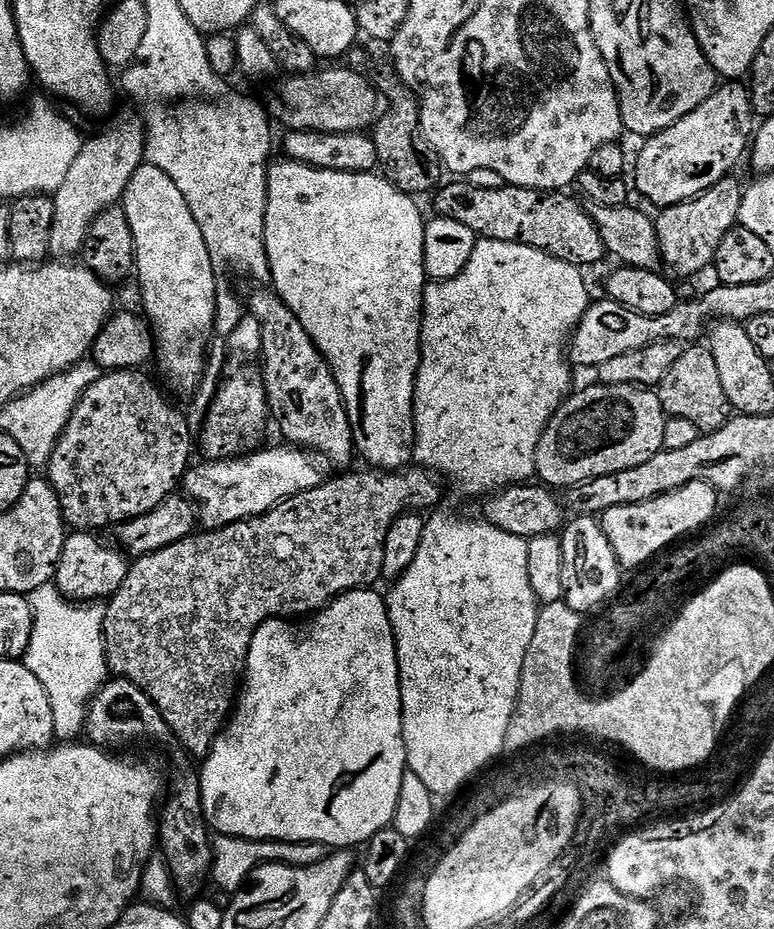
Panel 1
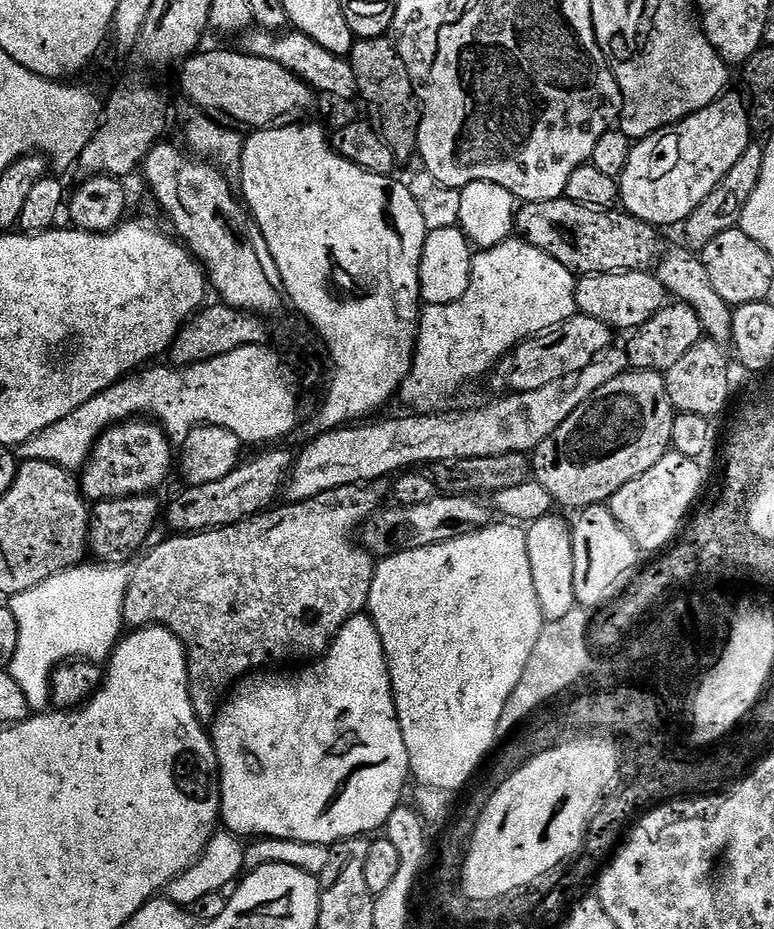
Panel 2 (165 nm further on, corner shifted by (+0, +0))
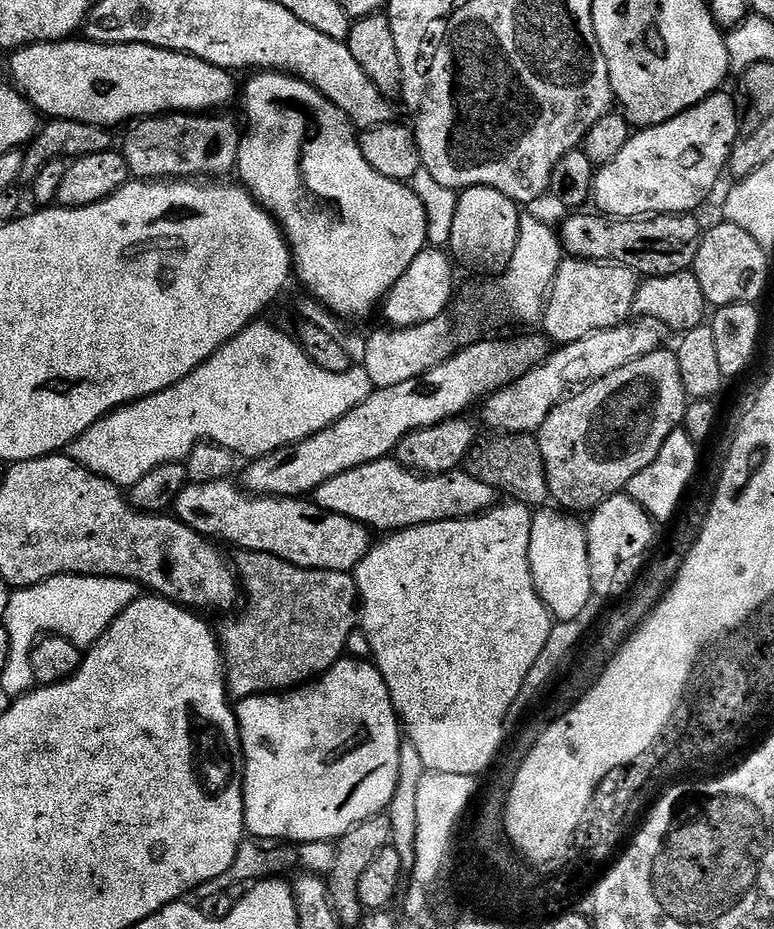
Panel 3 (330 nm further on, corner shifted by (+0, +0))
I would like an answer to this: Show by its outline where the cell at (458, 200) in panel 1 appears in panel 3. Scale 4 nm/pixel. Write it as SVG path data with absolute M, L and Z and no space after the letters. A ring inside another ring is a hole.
M577 211L569 215L572 217L564 225L559 225L560 242L569 257L622 264L644 278L689 271L696 260L702 227L695 215L653 214L647 218L622 220L589 212Z

